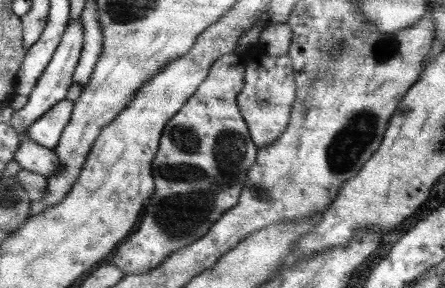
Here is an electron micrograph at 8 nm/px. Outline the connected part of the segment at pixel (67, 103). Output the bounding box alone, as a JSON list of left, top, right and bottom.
[27,99,74,149]

